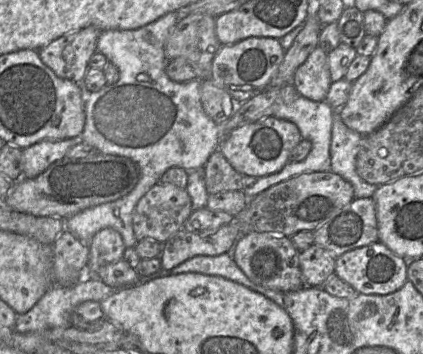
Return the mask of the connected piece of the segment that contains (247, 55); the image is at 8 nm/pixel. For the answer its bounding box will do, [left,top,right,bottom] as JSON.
[209,37,285,104]

